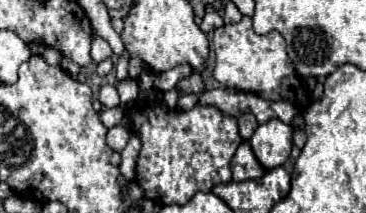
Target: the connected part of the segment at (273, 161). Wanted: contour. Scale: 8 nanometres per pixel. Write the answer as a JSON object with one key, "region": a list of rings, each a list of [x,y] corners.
{"region":[[[271,118],[265,124],[259,124],[253,132],[249,144],[267,170],[281,166],[291,154],[291,136],[293,128],[279,118]]]}

